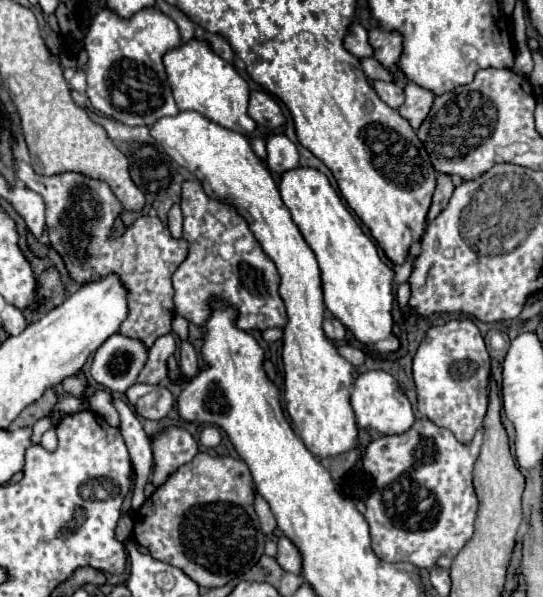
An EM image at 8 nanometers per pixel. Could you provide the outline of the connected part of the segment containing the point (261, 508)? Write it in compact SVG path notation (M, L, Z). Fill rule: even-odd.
M255 496L255 512L257 512L257 516L259 516L261 530L263 530L265 534L271 534L277 524L275 524L275 518L273 518L273 514L271 514L269 504L267 504L261 496Z

